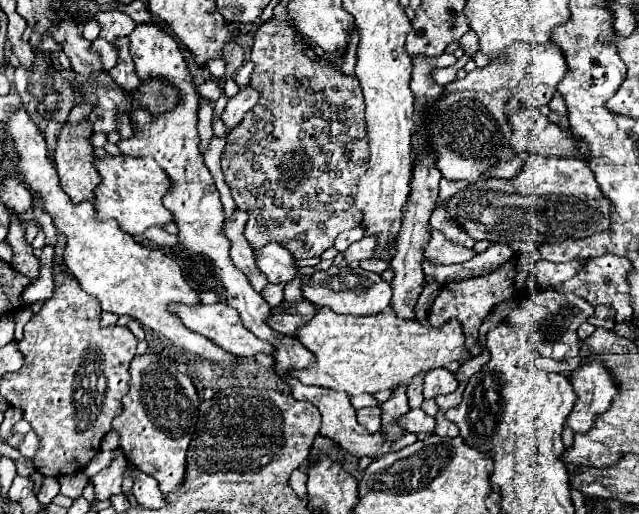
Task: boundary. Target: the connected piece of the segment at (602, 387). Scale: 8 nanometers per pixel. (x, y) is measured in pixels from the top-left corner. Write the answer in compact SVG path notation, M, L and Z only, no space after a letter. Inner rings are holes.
M588 358L582 360L580 368L572 370L570 382L578 394L578 402L564 424L574 434L584 434L594 426L596 416L612 406L612 400L620 394L620 384L616 384L608 366Z

